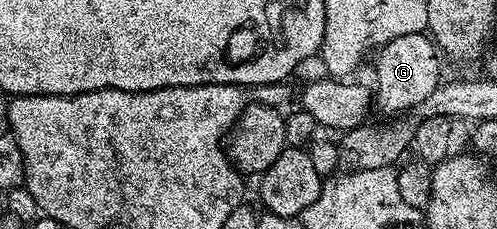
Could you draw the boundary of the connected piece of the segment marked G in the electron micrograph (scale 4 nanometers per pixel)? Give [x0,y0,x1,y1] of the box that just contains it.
[375,32,441,115]

